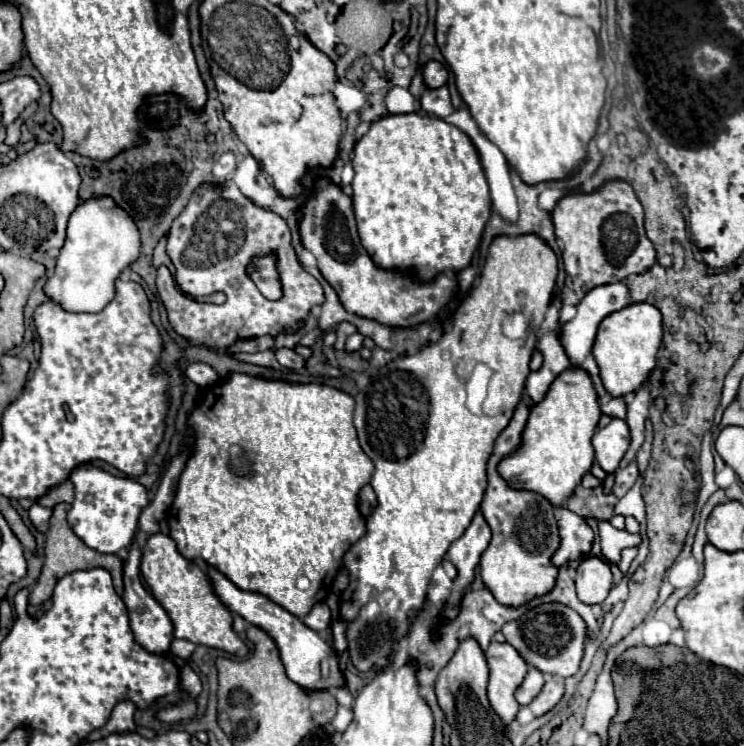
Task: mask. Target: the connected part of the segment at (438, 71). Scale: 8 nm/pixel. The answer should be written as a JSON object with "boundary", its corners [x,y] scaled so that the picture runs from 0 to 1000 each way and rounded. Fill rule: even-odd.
{"boundary":[[[579,80],[571,86],[571,94],[569,94],[569,105],[571,105],[571,113],[579,115],[579,118],[590,118],[601,110],[601,91],[587,83],[587,80]]]}

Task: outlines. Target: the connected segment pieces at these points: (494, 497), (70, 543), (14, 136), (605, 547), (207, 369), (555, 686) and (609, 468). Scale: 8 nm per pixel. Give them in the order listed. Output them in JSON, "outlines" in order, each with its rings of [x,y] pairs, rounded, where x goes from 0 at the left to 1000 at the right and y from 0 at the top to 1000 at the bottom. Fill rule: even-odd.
{"outlines":[[[[700,536],[684,571],[668,587],[655,622],[657,651],[647,673],[647,686],[663,713],[663,721],[655,737],[647,743],[644,769],[660,796],[668,802],[668,807],[684,815],[703,812],[711,804],[735,796],[749,780],[749,759],[741,753],[741,748],[751,737],[751,708],[741,673],[722,660],[687,654],[668,630],[676,614],[692,609],[700,601],[700,584],[708,568],[711,544],[716,544],[716,539]]],[[[85,673],[71,681],[69,697],[66,697],[66,710],[63,710],[63,727],[60,727],[60,759],[55,764],[55,772],[47,783],[47,788],[39,796],[39,807],[42,810],[58,810],[60,804],[69,802],[71,788],[74,788],[79,775],[85,775],[93,767],[114,764],[114,761],[141,761],[141,764],[147,764],[152,769],[152,783],[155,783],[157,796],[165,796],[165,753],[163,753],[163,748],[155,745],[155,743],[136,743],[136,740],[114,732],[114,727],[109,727],[109,721],[103,721],[90,702],[90,697],[87,697],[90,684],[93,684],[93,676],[85,676]]],[[[36,150],[23,161],[23,164],[17,164],[17,166],[12,166],[9,169],[9,185],[7,185],[7,193],[12,193],[12,196],[17,196],[17,193],[23,193],[23,188],[26,188],[26,169],[28,169],[28,164],[31,164],[31,158],[34,155],[39,155]]],[[[802,697],[805,705],[805,721],[808,721],[808,745],[816,753],[832,756],[832,740],[843,732],[859,732],[862,721],[859,716],[845,716],[840,710],[824,708],[816,697]]],[[[276,487],[254,488],[247,503],[269,520],[289,517],[296,511],[293,500],[282,489]]],[[[738,912],[738,914],[733,914],[730,925],[716,936],[711,949],[719,960],[727,960],[727,957],[738,954],[754,938],[754,933],[757,933],[757,917],[746,914],[746,912]]],[[[824,560],[813,574],[805,574],[797,584],[797,601],[800,614],[805,625],[821,635],[832,627],[835,614],[840,611],[848,592],[848,579],[840,563]]]]}

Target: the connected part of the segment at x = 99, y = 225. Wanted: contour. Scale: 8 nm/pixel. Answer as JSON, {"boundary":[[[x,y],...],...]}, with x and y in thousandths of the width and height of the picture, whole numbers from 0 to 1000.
{"boundary":[[[136,263],[109,271],[93,292],[74,370],[63,375],[60,394],[93,418],[136,418],[155,397],[155,375],[163,362],[184,349],[187,330],[179,292],[152,265]]]}

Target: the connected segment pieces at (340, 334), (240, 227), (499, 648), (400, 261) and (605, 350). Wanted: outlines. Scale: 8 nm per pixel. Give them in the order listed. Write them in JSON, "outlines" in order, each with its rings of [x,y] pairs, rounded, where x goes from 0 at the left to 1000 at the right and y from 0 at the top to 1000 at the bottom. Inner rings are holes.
{"outlines":[[[[458,432],[456,437],[453,437],[453,458],[450,458],[450,466],[464,466],[464,456],[474,448],[474,445],[480,445],[480,437],[477,434],[472,434],[472,432]]],[[[308,244],[308,247],[294,247],[294,249],[286,249],[286,247],[270,247],[270,249],[267,249],[267,252],[265,252],[265,255],[262,255],[262,257],[259,257],[259,260],[257,260],[257,265],[254,265],[254,271],[251,271],[251,276],[249,276],[249,279],[246,279],[246,284],[243,284],[243,287],[241,287],[241,290],[238,290],[238,292],[235,292],[235,295],[233,295],[233,300],[230,300],[230,308],[227,308],[227,316],[224,316],[224,340],[227,340],[227,346],[230,346],[230,351],[233,351],[233,355],[234,355],[234,358],[235,358],[235,361],[237,361],[237,367],[235,367],[235,373],[233,373],[233,367],[230,367],[230,365],[227,365],[227,362],[224,362],[224,359],[222,359],[222,365],[224,365],[224,367],[222,367],[222,365],[216,365],[216,367],[211,367],[211,389],[214,389],[214,397],[216,397],[216,402],[219,402],[219,408],[222,408],[222,416],[224,416],[224,426],[227,426],[227,434],[230,434],[230,440],[233,440],[233,442],[235,442],[235,445],[238,445],[238,448],[241,448],[241,450],[246,450],[246,453],[249,453],[249,456],[251,456],[251,458],[257,458],[257,461],[267,461],[267,464],[278,464],[278,466],[294,466],[294,469],[297,469],[297,466],[302,466],[302,464],[308,464],[308,461],[313,461],[313,458],[316,458],[316,456],[327,456],[327,453],[345,453],[345,450],[364,450],[364,453],[372,453],[372,450],[375,450],[375,448],[397,448],[397,445],[399,445],[399,442],[402,442],[402,440],[405,440],[405,437],[407,437],[407,432],[410,432],[410,429],[413,429],[413,424],[415,424],[415,418],[418,418],[418,413],[421,413],[421,410],[431,410],[431,408],[434,408],[434,405],[437,405],[437,391],[434,391],[434,386],[431,386],[431,381],[430,381],[430,379],[429,379],[429,378],[426,378],[426,375],[423,375],[423,373],[421,373],[421,370],[418,370],[418,367],[415,367],[415,365],[410,365],[410,362],[407,362],[407,359],[405,359],[405,354],[402,354],[402,351],[399,351],[399,343],[397,343],[397,338],[394,338],[394,330],[391,330],[391,311],[388,311],[388,306],[386,306],[386,298],[383,298],[383,295],[380,295],[380,292],[378,292],[378,290],[372,290],[372,287],[367,287],[367,284],[359,284],[359,282],[353,282],[353,279],[348,279],[348,276],[343,276],[343,273],[340,273],[340,271],[337,271],[337,268],[335,268],[335,265],[332,265],[332,263],[327,263],[327,260],[324,260],[324,255],[321,255],[321,252],[319,252],[319,247],[316,247],[316,244]],[[273,298],[289,298],[289,300],[292,300],[292,303],[289,303],[289,308],[284,308],[284,314],[281,314],[281,316],[276,316],[276,322],[273,322],[273,316],[267,316],[267,314],[265,314],[265,311],[273,311],[273,308],[278,308],[278,306],[276,306],[276,303],[273,303]],[[348,343],[370,343],[370,357],[372,357],[372,365],[375,365],[375,378],[378,378],[378,391],[380,391],[380,394],[378,394],[378,399],[375,399],[375,402],[370,402],[370,405],[364,405],[364,402],[359,402],[359,399],[356,399],[356,397],[353,397],[353,394],[351,394],[351,391],[348,391],[348,389],[345,389],[345,383],[343,383],[343,378],[340,378],[340,375],[337,375],[337,373],[335,373],[335,365],[332,365],[332,357],[335,357],[335,354],[337,354],[337,349],[340,349],[340,346],[348,346]],[[292,389],[297,389],[297,391],[302,391],[302,394],[305,394],[305,402],[302,402],[302,408],[297,408],[297,410],[292,410],[292,408],[270,408],[270,405],[262,405],[262,402],[259,402],[259,399],[263,399],[263,398],[269,398],[269,397],[277,397],[277,395],[282,395],[282,394],[286,394],[286,393],[288,393],[288,391],[292,391]]],[[[665,858],[657,863],[652,882],[657,890],[657,944],[679,968],[687,968],[698,952],[690,930],[708,903],[708,890],[687,863]]],[[[552,150],[552,153],[534,153],[534,155],[515,155],[504,164],[499,164],[499,174],[477,193],[474,201],[474,228],[477,228],[477,239],[472,244],[474,249],[474,282],[477,282],[477,292],[480,292],[480,303],[483,303],[483,319],[488,332],[496,338],[496,343],[501,346],[501,351],[512,359],[534,359],[534,362],[552,362],[560,373],[582,373],[582,367],[587,367],[587,362],[622,362],[625,357],[630,357],[638,332],[647,324],[647,314],[652,306],[652,298],[660,290],[660,263],[657,263],[657,247],[644,214],[644,206],[636,196],[636,190],[630,188],[630,182],[617,174],[609,166],[601,166],[598,161],[587,158],[587,155],[569,155],[563,150]]],[[[859,405],[821,418],[805,434],[797,477],[808,496],[810,517],[821,531],[840,531],[843,525],[853,525],[872,507],[872,499],[880,493],[883,469],[891,453],[888,429],[888,418],[878,408]]]]}

